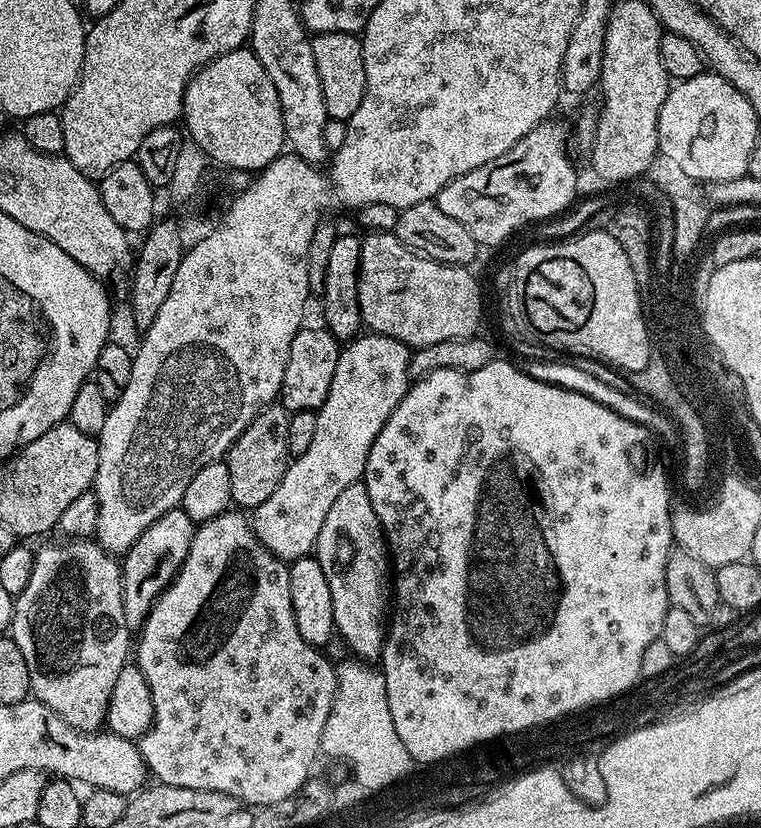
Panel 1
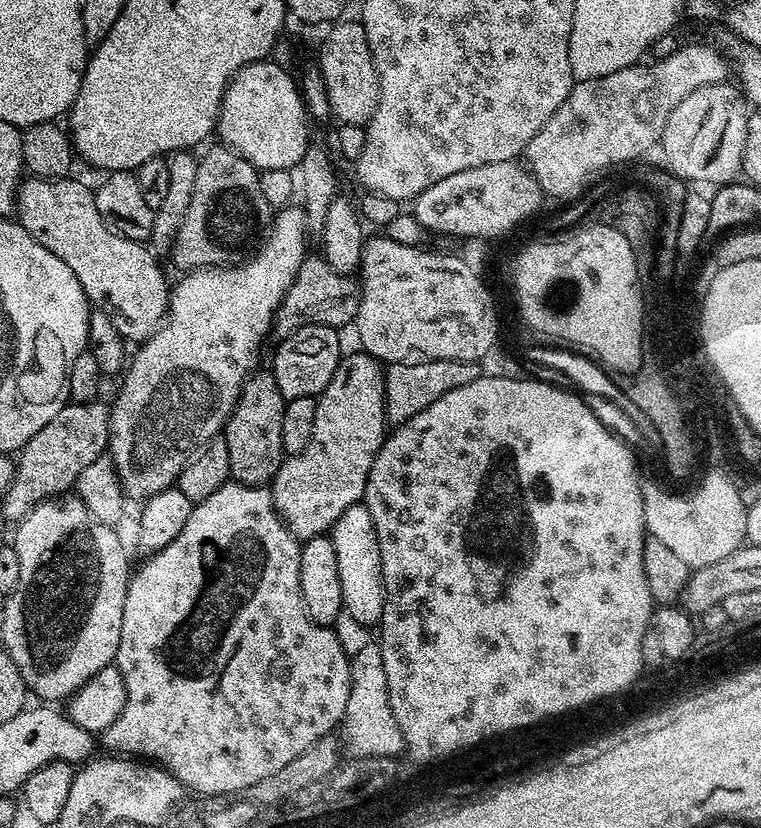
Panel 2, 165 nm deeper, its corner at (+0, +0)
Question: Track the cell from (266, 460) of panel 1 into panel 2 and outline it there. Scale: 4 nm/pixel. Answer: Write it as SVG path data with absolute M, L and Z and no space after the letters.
M257 370L248 377L240 392L240 400L234 406L228 423L224 425L222 438L226 442L226 454L230 454L230 476L238 484L267 485L286 459L282 446L282 414L286 401L271 371Z

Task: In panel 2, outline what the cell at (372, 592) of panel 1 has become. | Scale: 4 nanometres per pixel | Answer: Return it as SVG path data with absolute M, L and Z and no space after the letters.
M362 502L350 506L342 518L334 522L330 535L334 555L338 558L338 582L342 582L344 611L357 622L367 626L379 625L384 609L384 579L378 534L374 530L374 518L370 518L370 510Z

